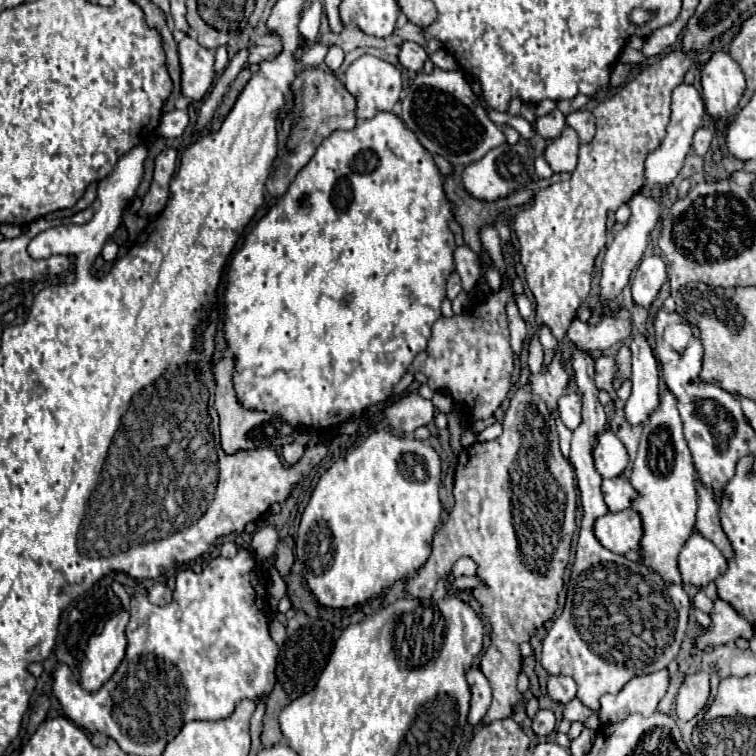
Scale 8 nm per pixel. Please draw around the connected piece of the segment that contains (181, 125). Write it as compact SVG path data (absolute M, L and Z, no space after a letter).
M172 110L172 112L162 114L156 132L164 138L178 138L186 130L186 126L188 126L188 112Z

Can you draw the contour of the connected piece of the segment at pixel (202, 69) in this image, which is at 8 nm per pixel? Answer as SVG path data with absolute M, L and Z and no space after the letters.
M186 36L178 42L180 50L180 80L182 96L190 100L202 100L214 82L214 52L200 46L194 38Z

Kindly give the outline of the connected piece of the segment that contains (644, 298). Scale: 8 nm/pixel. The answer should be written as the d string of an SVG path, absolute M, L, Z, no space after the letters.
M646 256L642 258L638 270L636 270L636 278L634 278L634 284L632 284L632 298L638 306L644 306L648 308L660 286L668 280L666 276L666 264L660 256Z

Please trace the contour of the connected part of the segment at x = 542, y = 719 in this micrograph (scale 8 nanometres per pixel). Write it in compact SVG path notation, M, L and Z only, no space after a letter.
M538 710L536 716L532 718L532 730L534 730L536 736L552 734L554 726L556 726L556 720L554 720L552 710Z

